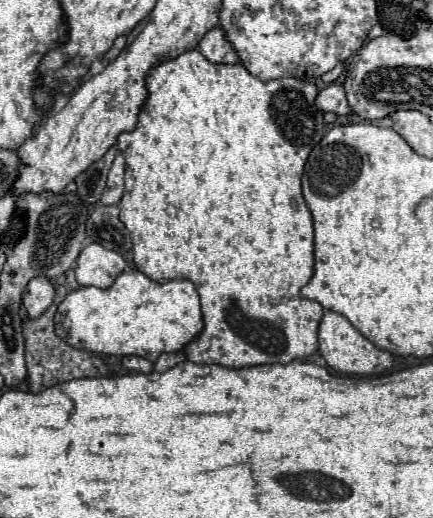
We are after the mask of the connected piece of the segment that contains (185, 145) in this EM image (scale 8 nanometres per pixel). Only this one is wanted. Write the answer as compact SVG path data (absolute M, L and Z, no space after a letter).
M188 49L184 51L182 55L174 57L174 59L168 59L168 61L160 61L158 63L158 69L150 69L148 75L146 75L146 91L148 91L148 97L146 97L146 103L142 105L142 113L146 113L148 117L140 117L138 115L138 125L132 133L122 133L118 137L118 149L122 151L124 159L126 159L126 191L124 191L124 197L122 197L122 209L120 209L120 217L124 219L124 225L126 229L130 231L132 235L132 253L134 253L134 263L136 267L150 279L158 281L158 283L164 283L164 281L170 281L170 279L190 279L196 289L198 289L198 295L200 295L200 303L202 303L202 317L204 317L204 331L200 333L200 337L196 341L192 341L184 353L188 359L192 359L194 363L202 363L202 365L222 365L222 367L234 367L234 369L240 369L240 367L250 367L250 365L262 365L262 363L290 363L294 359L304 359L308 355L312 355L316 349L318 349L318 323L322 319L322 305L312 301L312 299L300 299L300 289L312 279L314 275L314 231L312 231L312 215L304 203L304 197L302 197L302 191L300 191L300 177L304 173L304 165L306 165L306 159L312 151L312 147L322 139L324 135L324 111L318 109L316 105L316 95L318 95L318 87L312 83L312 81L304 81L304 79L296 79L296 77L282 77L282 79L272 79L272 81L260 81L258 77L254 77L252 73L248 73L248 69L242 65L242 63L236 63L236 65L224 65L224 63L210 63L198 49Z

